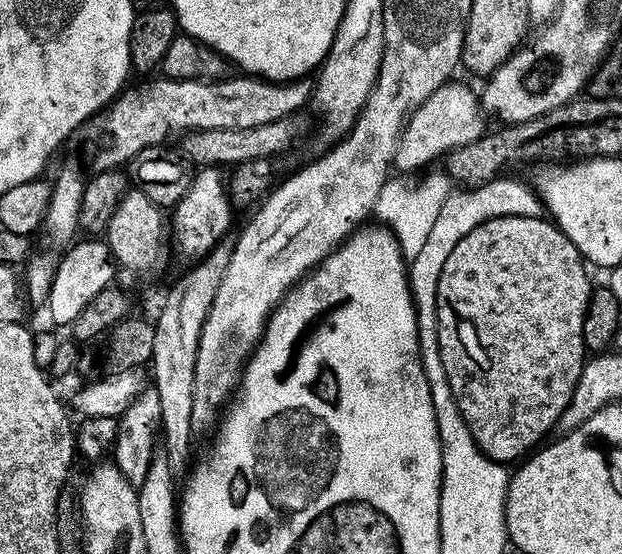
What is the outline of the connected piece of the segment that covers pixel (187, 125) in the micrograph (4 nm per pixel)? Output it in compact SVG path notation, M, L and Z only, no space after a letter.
M232 76L224 82L178 82L160 77L159 82L139 86L136 90L124 89L106 108L92 114L73 135L73 143L79 149L78 157L88 171L117 170L126 167L132 158L150 146L164 145L170 134L176 136L193 130L209 128L257 128L257 124L269 124L273 120L292 117L313 96L313 86L307 80L268 82L258 76Z

